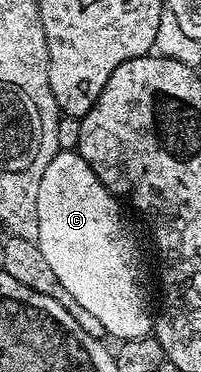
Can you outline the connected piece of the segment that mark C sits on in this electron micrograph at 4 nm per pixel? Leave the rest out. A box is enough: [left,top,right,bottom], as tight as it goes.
[37,151,153,342]

